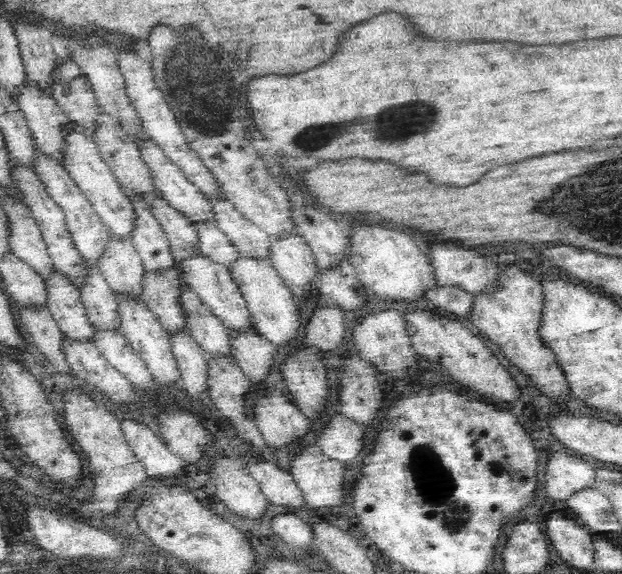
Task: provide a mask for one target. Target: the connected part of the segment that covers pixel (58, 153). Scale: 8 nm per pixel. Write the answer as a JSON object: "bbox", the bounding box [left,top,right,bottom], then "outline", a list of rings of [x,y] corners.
{"bbox":[18,83,72,170],"outline":[[[27,83],[18,105],[33,133],[37,151],[66,170],[66,144],[72,128],[54,97]]]}

